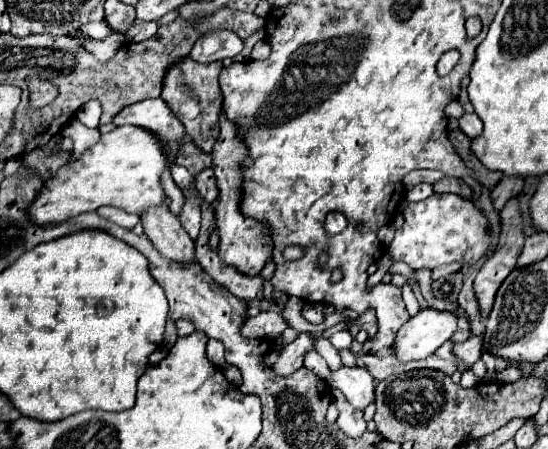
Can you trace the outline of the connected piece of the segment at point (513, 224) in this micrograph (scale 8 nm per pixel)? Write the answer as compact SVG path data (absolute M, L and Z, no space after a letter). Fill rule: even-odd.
M511 197L501 209L499 245L495 247L491 259L481 267L479 275L475 277L475 293L479 297L483 317L487 317L487 313L491 311L499 285L515 269L523 243L525 243L525 231L523 231L523 219L519 209L519 197Z

